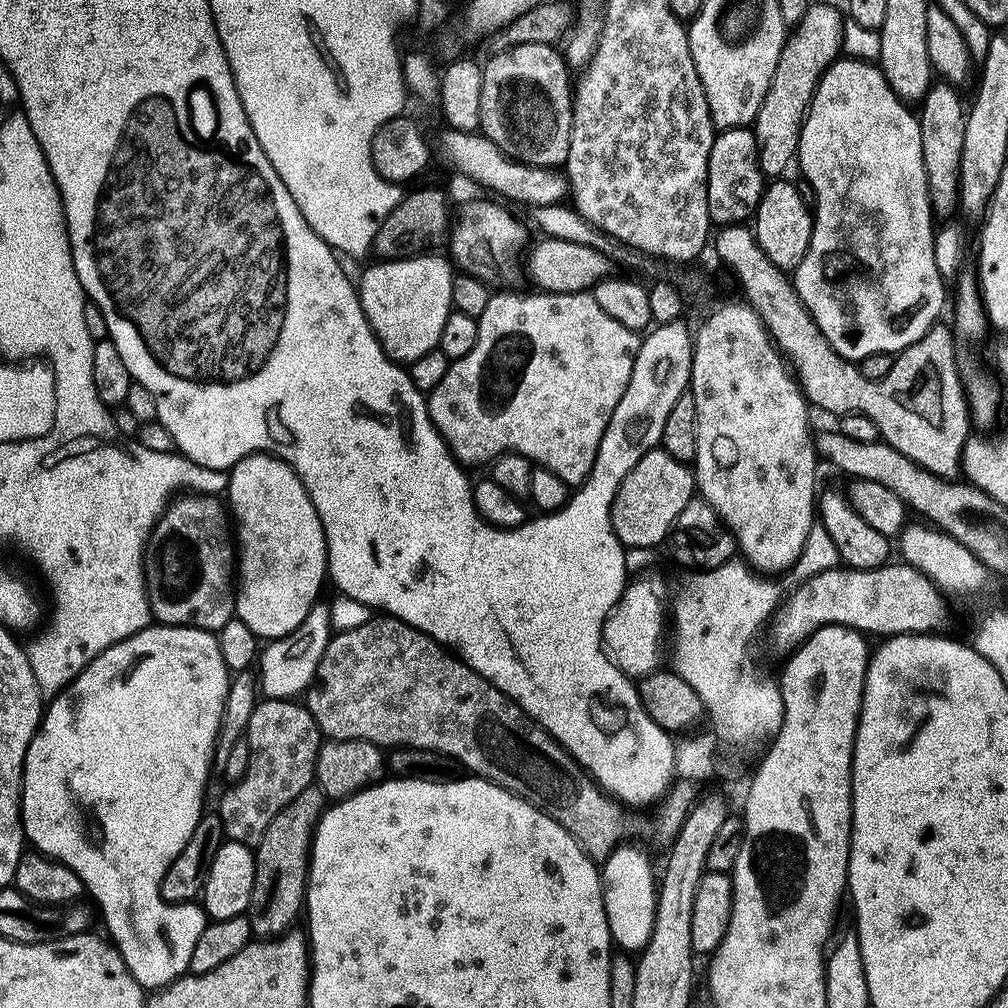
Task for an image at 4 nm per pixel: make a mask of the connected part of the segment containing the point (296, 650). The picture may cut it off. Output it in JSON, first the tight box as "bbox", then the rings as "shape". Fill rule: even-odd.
{"bbox":[258,602,333,700],"shape":[[[318,602],[294,634],[271,641],[263,649],[258,662],[258,686],[261,693],[272,700],[291,700],[305,695],[316,681],[318,666],[325,657],[333,635],[331,605]]]}

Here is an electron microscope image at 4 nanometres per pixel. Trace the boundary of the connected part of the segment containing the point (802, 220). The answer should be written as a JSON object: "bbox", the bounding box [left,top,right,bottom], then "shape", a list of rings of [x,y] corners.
{"bbox":[754,178,814,274],"shape":[[[780,178],[765,187],[764,197],[754,217],[754,231],[762,250],[766,250],[766,258],[770,258],[770,262],[782,271],[792,274],[802,266],[812,245],[814,212],[803,201],[797,185],[787,184],[786,181]]]}

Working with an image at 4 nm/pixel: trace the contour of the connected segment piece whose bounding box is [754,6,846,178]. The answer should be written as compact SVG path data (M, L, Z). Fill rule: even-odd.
M809 7L801 24L795 25L789 35L774 82L756 115L754 131L758 142L760 165L765 177L780 178L788 167L797 163L800 155L800 139L812 100L828 69L841 59L844 50L845 17L836 8Z

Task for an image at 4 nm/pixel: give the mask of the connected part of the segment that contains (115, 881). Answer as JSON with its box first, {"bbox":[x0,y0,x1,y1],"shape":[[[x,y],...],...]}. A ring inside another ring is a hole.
{"bbox":[20,626,230,990],"shape":[[[149,626],[137,636],[106,650],[87,668],[68,688],[47,705],[40,729],[24,759],[24,800],[20,810],[24,817],[24,835],[27,843],[32,844],[37,853],[66,865],[78,878],[82,878],[89,897],[96,899],[100,912],[104,915],[104,924],[111,943],[120,951],[130,974],[146,990],[168,988],[181,976],[189,975],[190,958],[194,958],[194,949],[198,947],[198,938],[207,930],[210,923],[208,913],[199,903],[170,904],[161,899],[160,891],[171,864],[186,849],[187,843],[194,837],[198,824],[206,815],[204,794],[208,790],[208,779],[214,773],[216,758],[216,739],[220,737],[220,725],[224,722],[224,707],[228,704],[228,686],[230,673],[226,662],[222,662],[220,641],[211,632],[200,628],[169,628],[167,626]]]}

